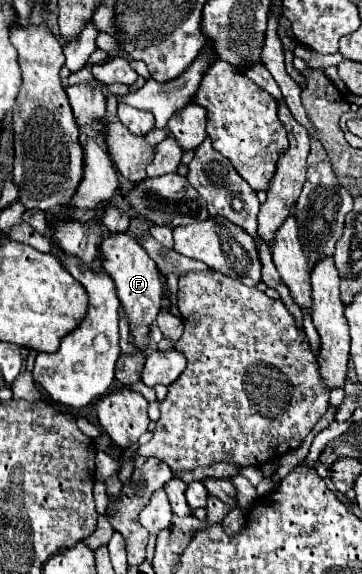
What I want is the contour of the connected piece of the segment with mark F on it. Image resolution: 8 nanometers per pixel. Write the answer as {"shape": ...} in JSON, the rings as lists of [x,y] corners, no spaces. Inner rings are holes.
{"shape":[[[115,234],[115,236],[105,238],[101,242],[101,252],[105,256],[103,268],[107,270],[107,274],[115,282],[115,292],[117,292],[117,298],[121,302],[127,324],[129,324],[129,332],[133,338],[131,344],[143,352],[149,344],[149,330],[155,324],[155,318],[157,318],[159,308],[161,308],[161,296],[163,296],[157,266],[149,258],[149,254],[137,244],[137,240],[129,234]]]}

